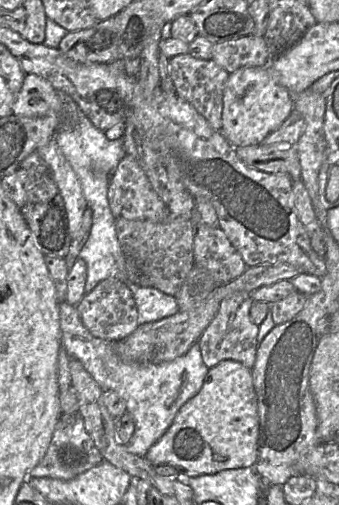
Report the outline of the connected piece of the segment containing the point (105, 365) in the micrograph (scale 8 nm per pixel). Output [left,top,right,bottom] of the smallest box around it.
[59,302,210,457]

